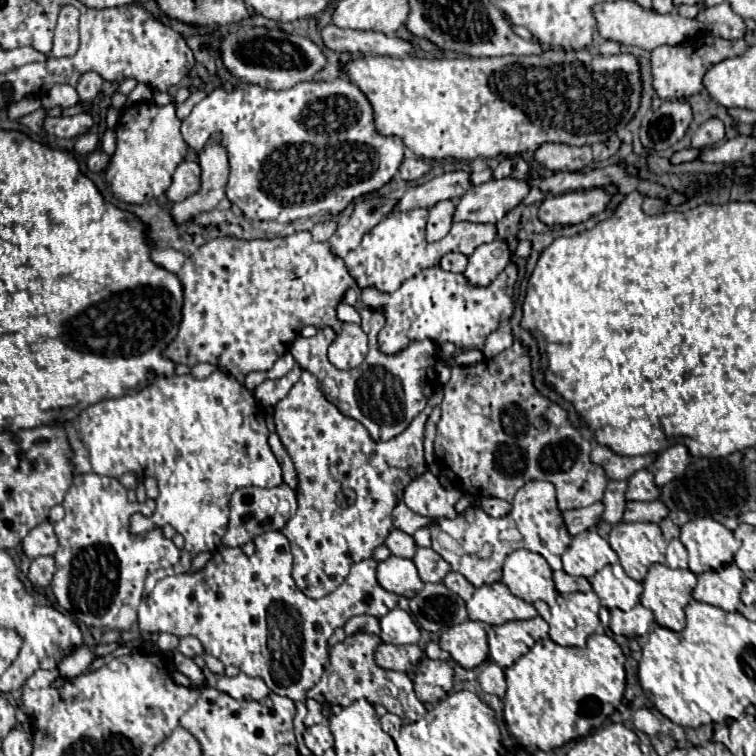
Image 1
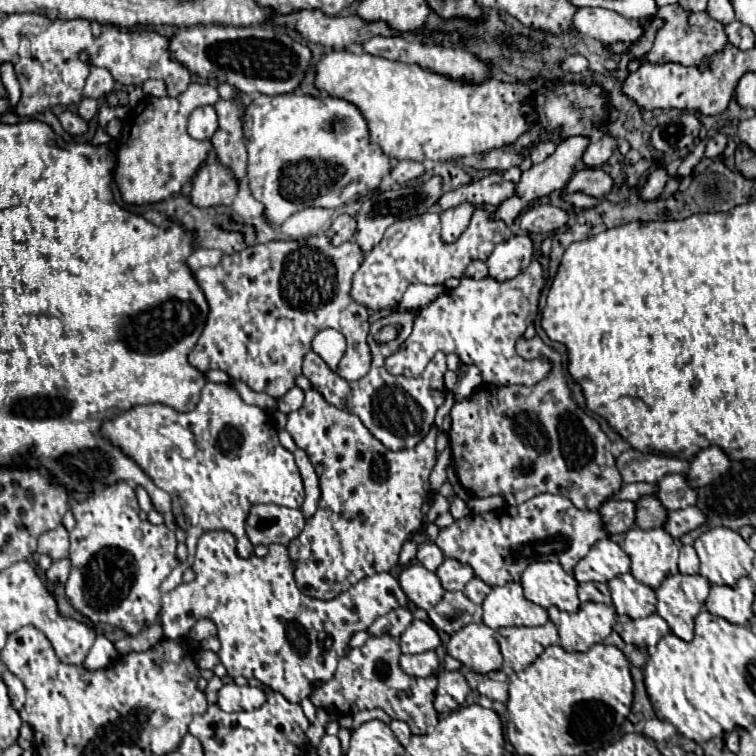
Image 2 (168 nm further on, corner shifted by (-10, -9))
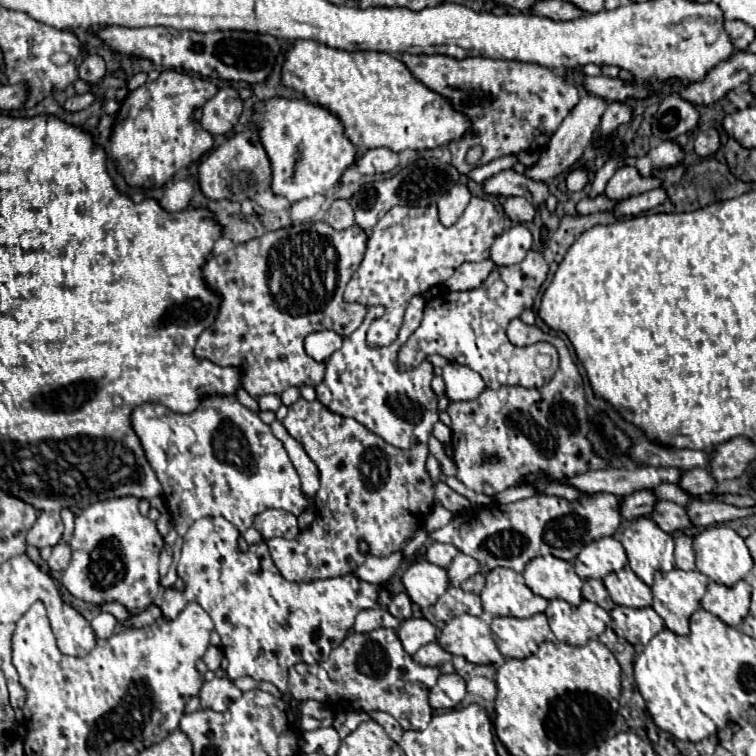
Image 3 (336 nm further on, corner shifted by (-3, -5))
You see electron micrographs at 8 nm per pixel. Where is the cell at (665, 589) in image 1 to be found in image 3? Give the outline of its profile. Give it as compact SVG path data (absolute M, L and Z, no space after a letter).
M697 570L657 572L653 590L653 610L675 634L689 634L689 618L701 606L709 578Z

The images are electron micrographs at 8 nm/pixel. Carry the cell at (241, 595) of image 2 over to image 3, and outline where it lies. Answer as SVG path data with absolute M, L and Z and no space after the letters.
M201 518L197 520L183 538L183 550L177 564L177 574L185 582L183 592L163 594L163 618L175 618L189 602L197 602L213 620L215 630L221 636L221 650L229 660L227 676L237 680L241 676L251 676L255 680L265 680L275 684L281 692L287 692L287 670L297 662L315 664L327 660L331 650L343 642L347 632L353 628L357 612L365 608L379 608L377 594L379 586L363 582L351 574L339 578L325 578L313 582L287 582L275 568L269 548L265 542L253 544L247 552L237 548L239 530L225 518Z

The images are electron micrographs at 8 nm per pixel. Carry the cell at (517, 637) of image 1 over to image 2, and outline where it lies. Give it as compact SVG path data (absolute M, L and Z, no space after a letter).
M512 626L497 631L497 641L503 656L504 666L520 672L528 668L545 649L536 642L536 627Z

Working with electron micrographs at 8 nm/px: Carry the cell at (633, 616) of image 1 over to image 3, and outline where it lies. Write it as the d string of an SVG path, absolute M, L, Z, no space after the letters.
M615 606L610 616L611 627L617 637L630 644L647 644L657 632L665 628L663 618L653 608Z

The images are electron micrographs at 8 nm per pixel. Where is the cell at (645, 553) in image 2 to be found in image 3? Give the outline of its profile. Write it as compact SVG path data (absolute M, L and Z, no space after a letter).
M651 518L633 520L619 536L631 570L647 584L653 586L657 570L669 572L675 568L673 558L673 536L659 530Z

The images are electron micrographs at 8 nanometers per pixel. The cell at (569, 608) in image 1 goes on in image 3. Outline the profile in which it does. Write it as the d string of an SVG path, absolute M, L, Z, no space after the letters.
M551 600L545 614L555 638L571 646L585 646L591 638L597 638L611 622L609 614L589 600L583 600L583 604L577 608L565 600Z

